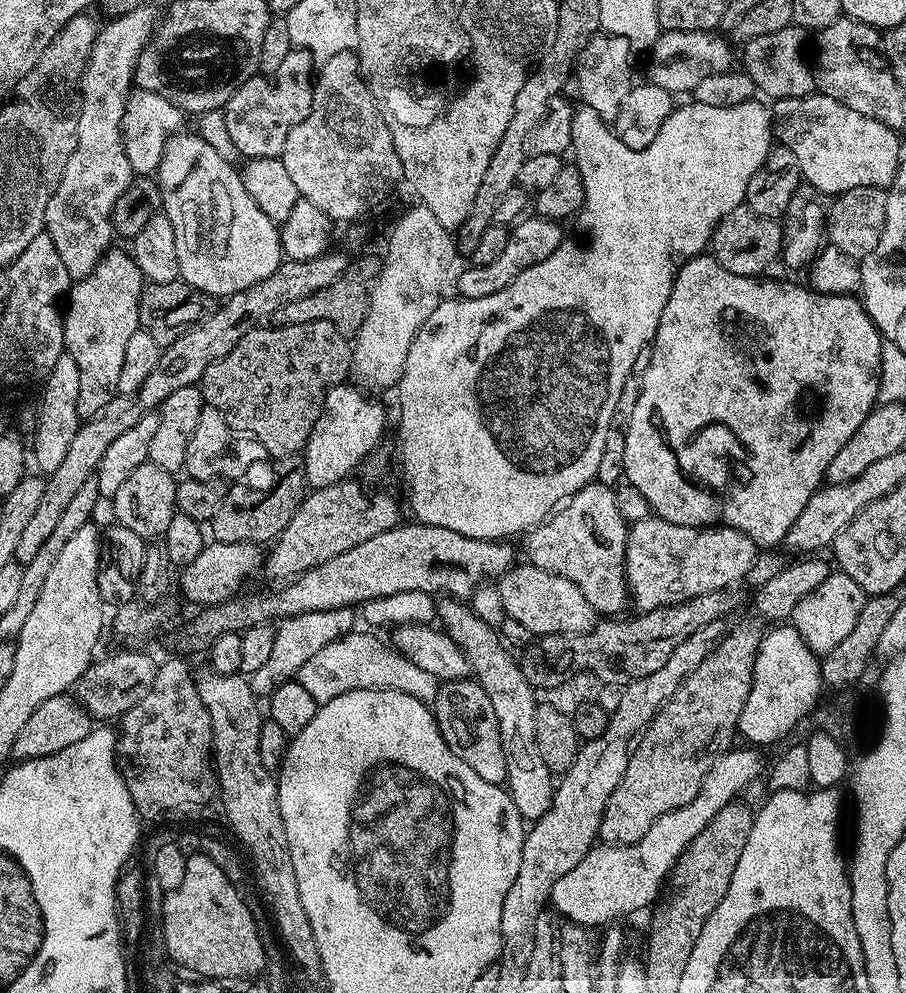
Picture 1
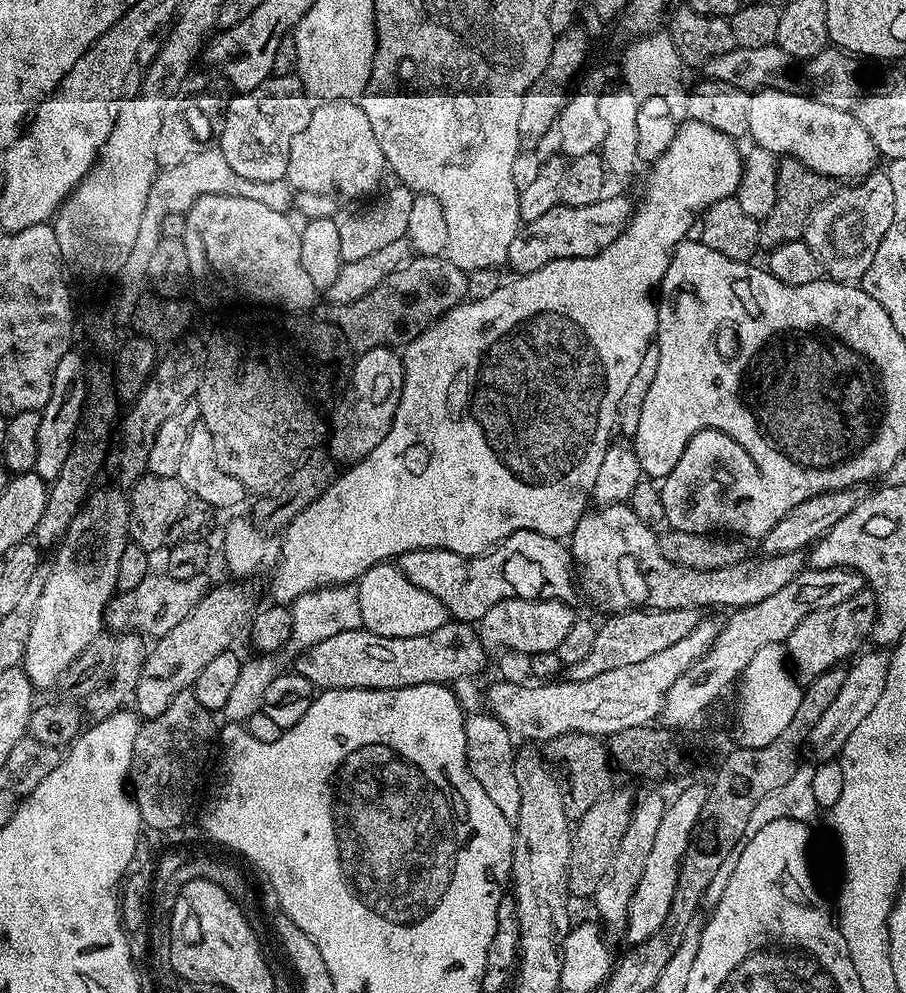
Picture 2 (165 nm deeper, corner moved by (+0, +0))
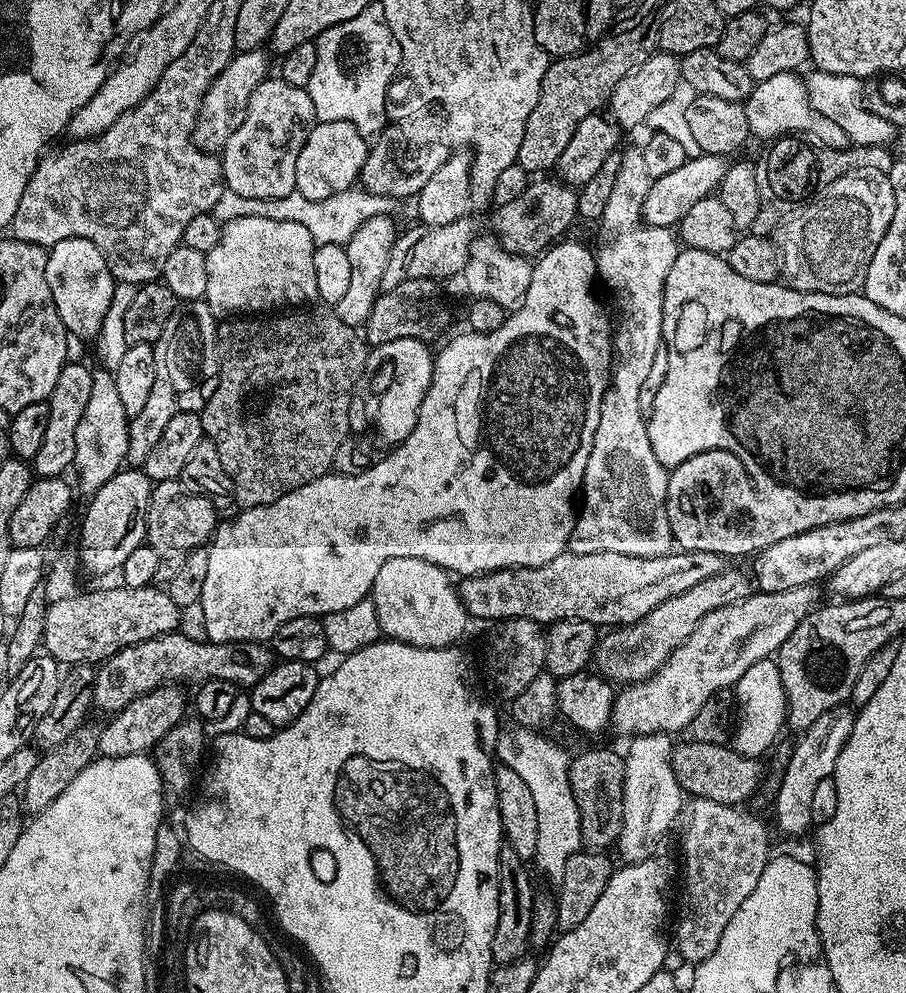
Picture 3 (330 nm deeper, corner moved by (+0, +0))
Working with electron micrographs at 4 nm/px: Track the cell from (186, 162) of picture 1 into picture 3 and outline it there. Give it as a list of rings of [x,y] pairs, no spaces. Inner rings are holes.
[[[257,216],[229,220],[221,227],[218,244],[206,253],[204,299],[218,318],[232,318],[237,314],[272,314],[277,310],[296,310],[311,305],[319,294],[314,270],[316,247],[310,230],[306,230],[306,226],[298,226],[298,222],[278,222],[274,218]]]

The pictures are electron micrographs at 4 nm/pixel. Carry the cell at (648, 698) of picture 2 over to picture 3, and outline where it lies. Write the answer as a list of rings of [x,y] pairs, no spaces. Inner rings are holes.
[[[807,584],[794,586],[794,590],[778,590],[777,592],[753,591],[742,602],[727,604],[706,614],[697,624],[688,638],[678,646],[669,658],[652,676],[642,681],[629,683],[615,693],[612,702],[611,727],[620,732],[645,736],[650,732],[676,734],[679,728],[687,729],[692,720],[702,710],[702,706],[717,693],[731,689],[754,666],[754,662],[775,657],[780,647],[794,634],[796,629],[817,607],[820,596],[819,587]]]

